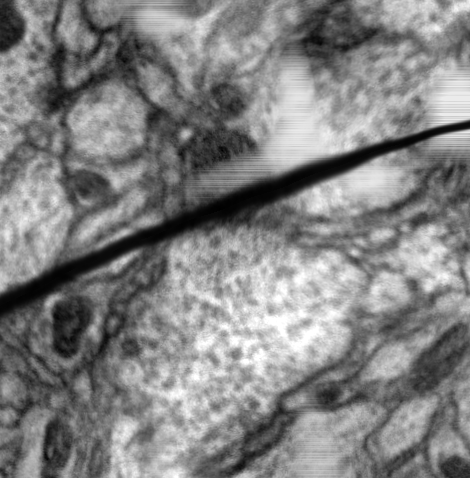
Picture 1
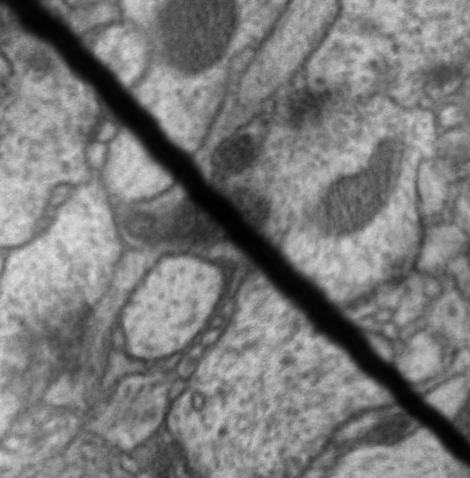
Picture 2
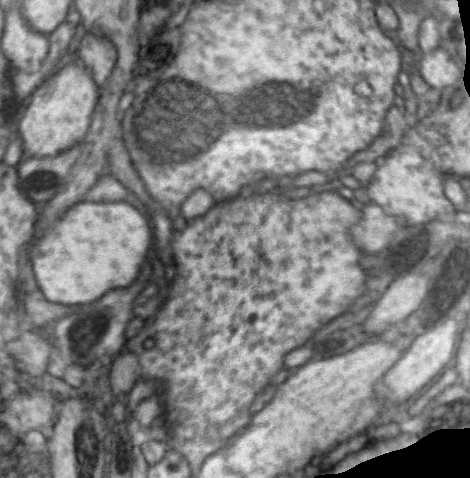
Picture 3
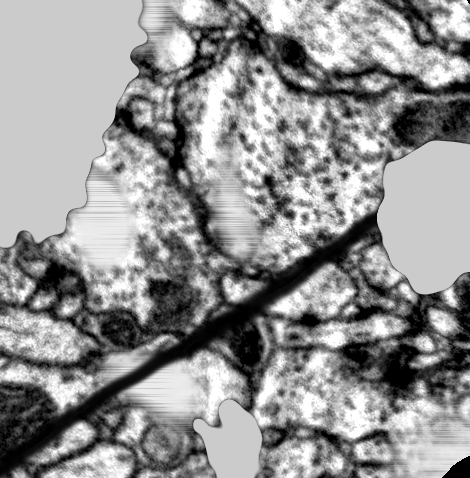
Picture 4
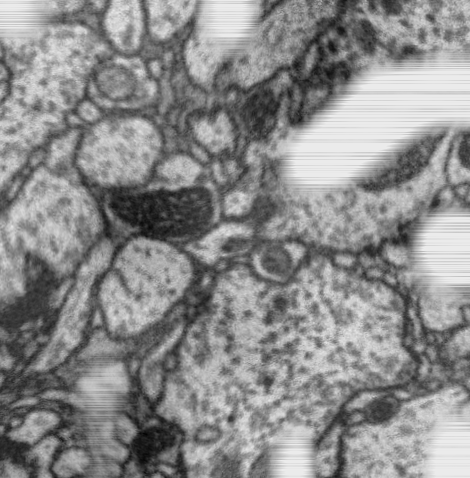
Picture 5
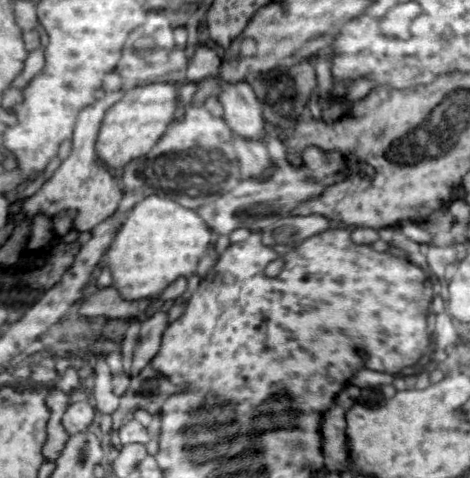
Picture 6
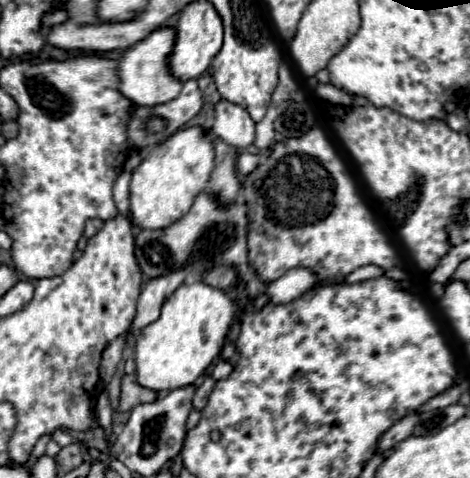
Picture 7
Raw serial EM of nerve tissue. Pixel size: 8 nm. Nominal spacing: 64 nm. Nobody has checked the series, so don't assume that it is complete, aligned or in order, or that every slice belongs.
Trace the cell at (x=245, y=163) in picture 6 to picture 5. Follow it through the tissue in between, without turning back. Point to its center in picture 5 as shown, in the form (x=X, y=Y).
(x=226, y=173)

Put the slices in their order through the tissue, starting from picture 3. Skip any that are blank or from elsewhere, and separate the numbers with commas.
3, 1, 7, 2, 4, 5, 6

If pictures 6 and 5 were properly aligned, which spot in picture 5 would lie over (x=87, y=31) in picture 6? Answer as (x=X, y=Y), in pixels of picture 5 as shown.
(x=55, y=64)

